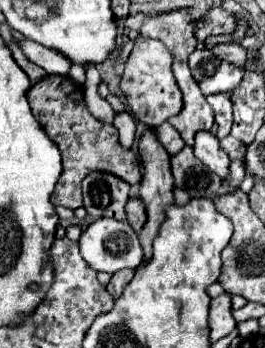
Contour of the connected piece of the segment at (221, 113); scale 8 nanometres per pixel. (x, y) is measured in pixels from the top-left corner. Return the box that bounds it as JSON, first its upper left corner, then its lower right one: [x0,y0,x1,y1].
[208,93,232,139]

